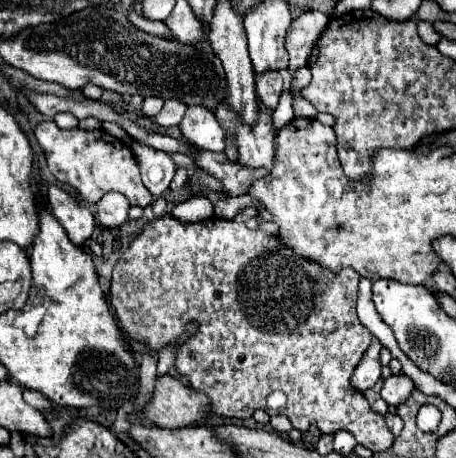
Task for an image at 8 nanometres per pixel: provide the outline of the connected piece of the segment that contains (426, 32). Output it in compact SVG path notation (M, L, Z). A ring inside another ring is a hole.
M418 22L418 34L420 34L420 38L424 42L428 42L432 46L440 40L440 34L436 30L432 30L432 24L430 22Z

